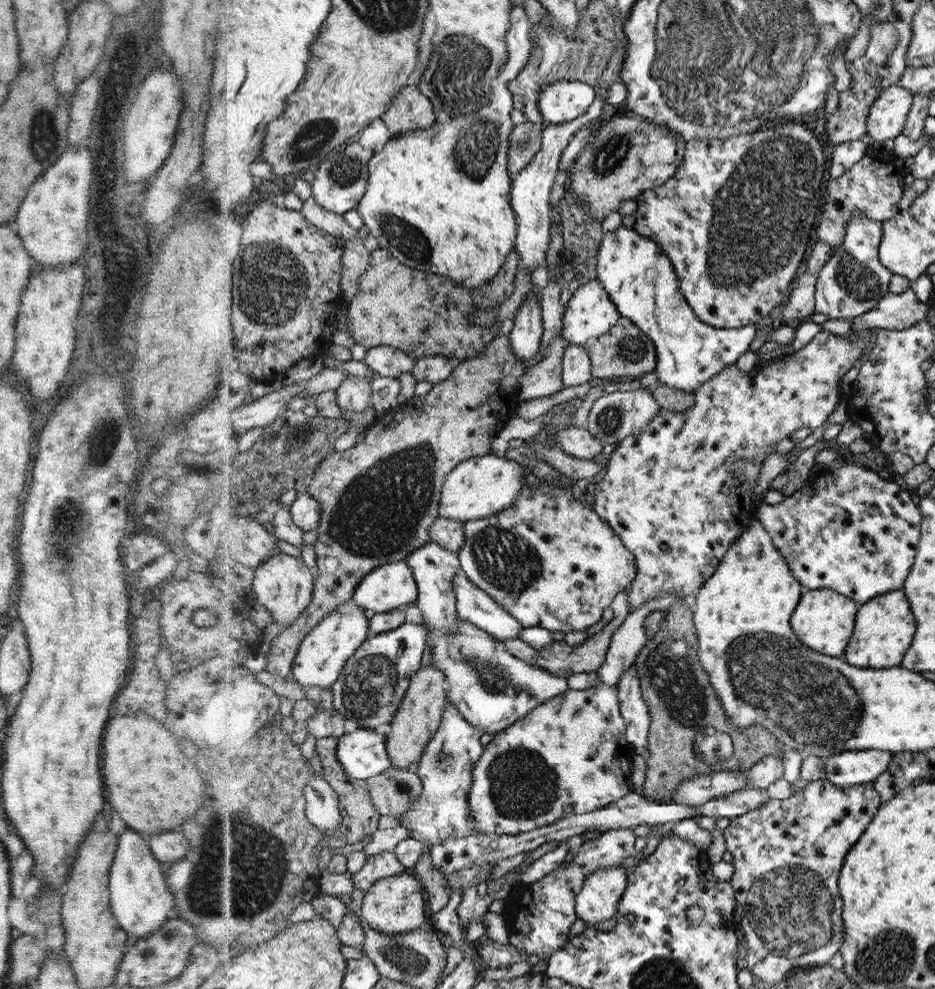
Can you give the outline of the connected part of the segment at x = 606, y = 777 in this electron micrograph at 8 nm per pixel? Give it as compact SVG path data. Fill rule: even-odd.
M666 594L645 602L628 614L615 630L605 663L597 671L598 686L588 690L568 690L550 699L524 719L498 731L485 752L474 766L472 801L474 821L480 834L520 834L556 823L559 819L576 814L595 812L617 803L623 796L633 792L631 777L634 752L625 736L626 720L621 716L617 683L622 673L634 667L637 656L648 642L643 629L644 619L653 610L665 611L673 602L684 600L679 594Z

